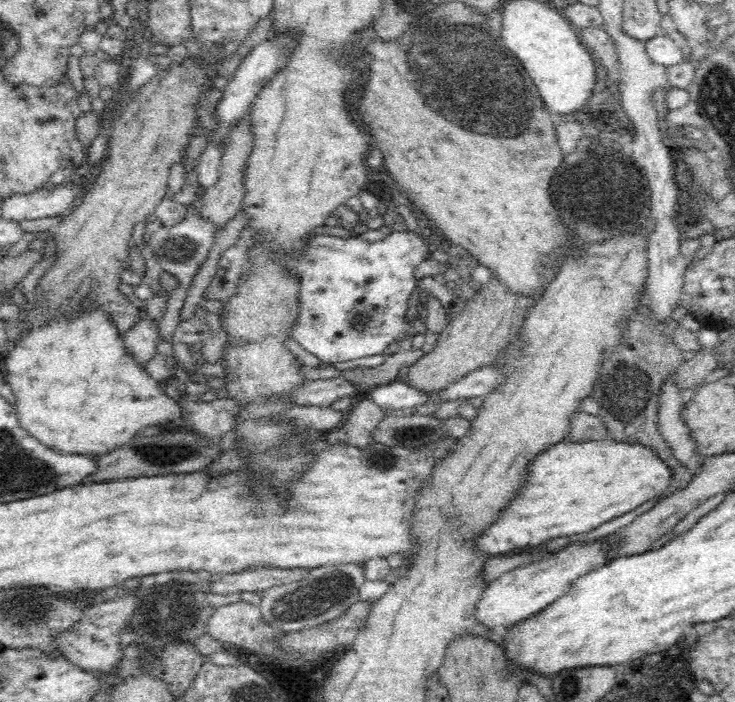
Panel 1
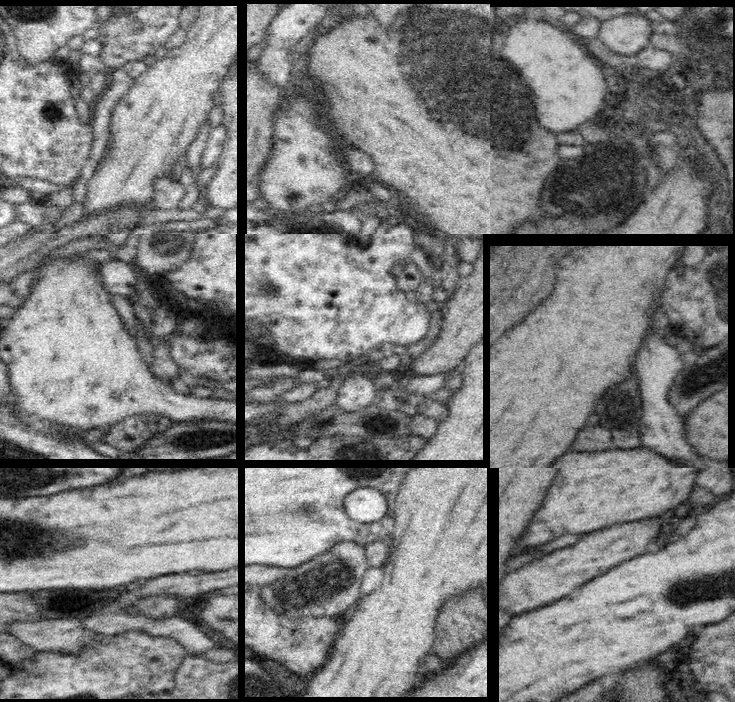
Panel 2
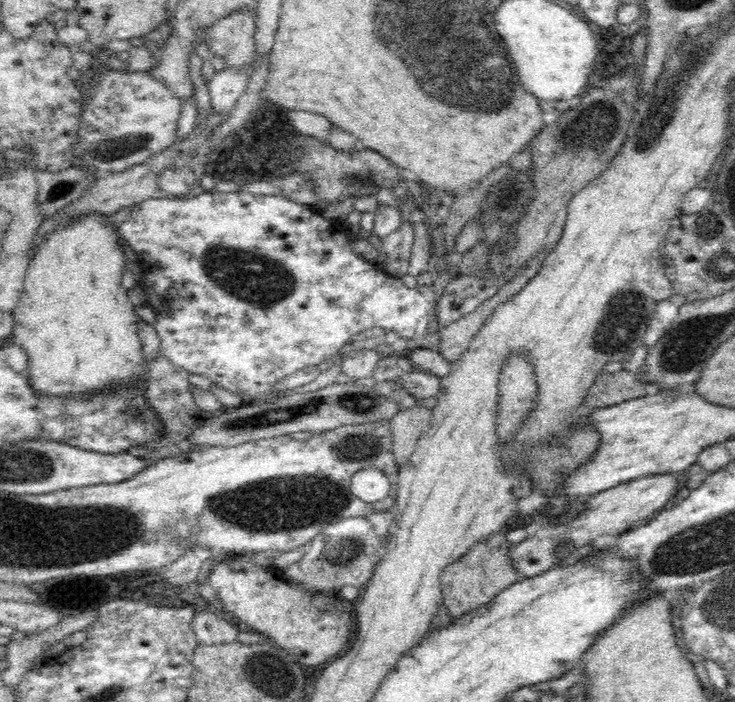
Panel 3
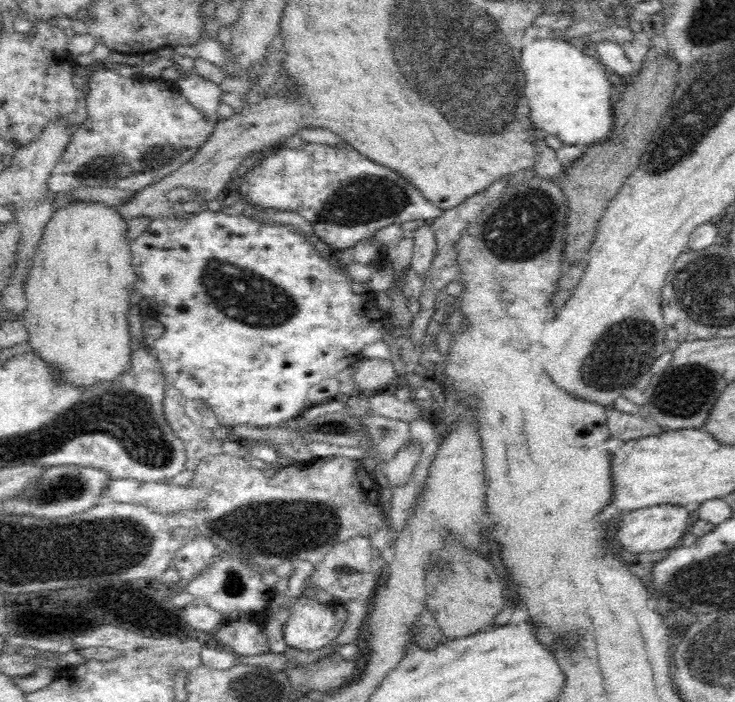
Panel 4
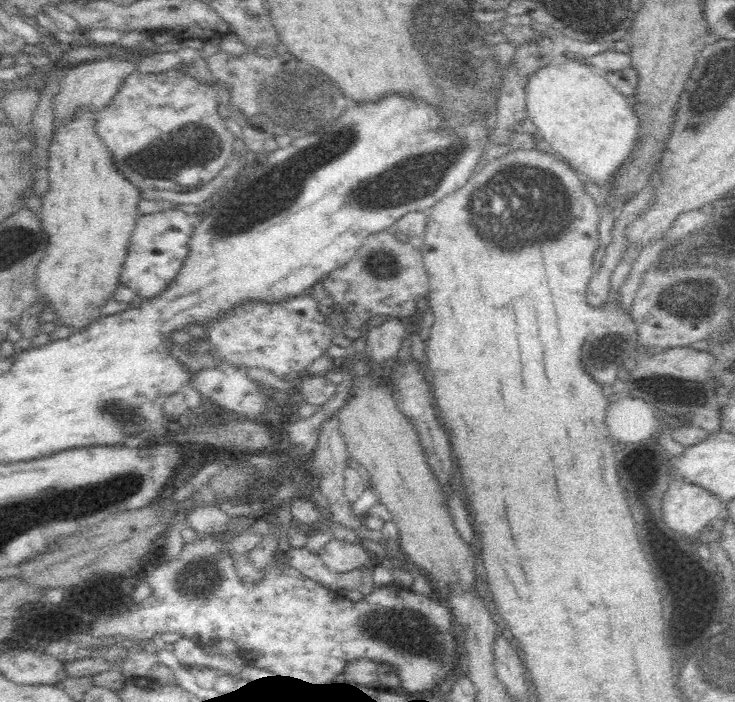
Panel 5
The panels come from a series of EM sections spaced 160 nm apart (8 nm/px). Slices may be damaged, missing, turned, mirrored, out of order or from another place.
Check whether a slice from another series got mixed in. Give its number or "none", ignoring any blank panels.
none

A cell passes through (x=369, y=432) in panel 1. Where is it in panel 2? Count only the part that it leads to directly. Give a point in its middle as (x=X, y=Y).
(x=359, y=391)

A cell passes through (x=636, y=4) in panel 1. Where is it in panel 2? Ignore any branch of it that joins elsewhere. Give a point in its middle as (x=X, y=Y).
(x=627, y=35)

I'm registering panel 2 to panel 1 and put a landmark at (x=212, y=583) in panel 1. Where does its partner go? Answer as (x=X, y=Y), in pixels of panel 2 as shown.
(x=204, y=579)

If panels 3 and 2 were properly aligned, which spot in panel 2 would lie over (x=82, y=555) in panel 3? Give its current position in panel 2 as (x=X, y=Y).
(x=69, y=566)

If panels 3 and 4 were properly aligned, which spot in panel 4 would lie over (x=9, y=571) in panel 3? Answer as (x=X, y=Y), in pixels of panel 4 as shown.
(x=4, y=583)

